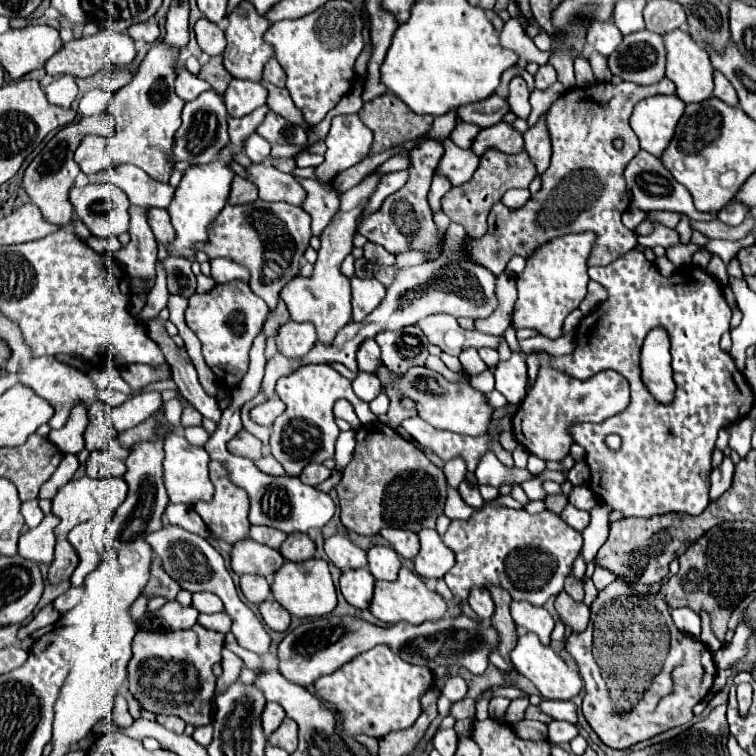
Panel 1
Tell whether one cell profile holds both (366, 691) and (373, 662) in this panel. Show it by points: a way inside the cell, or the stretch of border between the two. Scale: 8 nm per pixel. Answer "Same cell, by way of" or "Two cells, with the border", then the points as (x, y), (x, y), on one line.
Same cell, by way of (372, 693)

